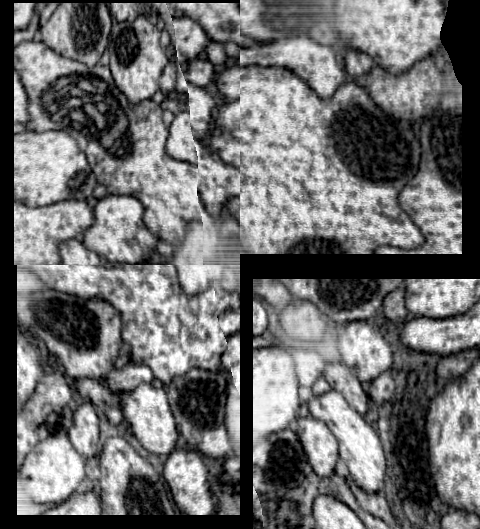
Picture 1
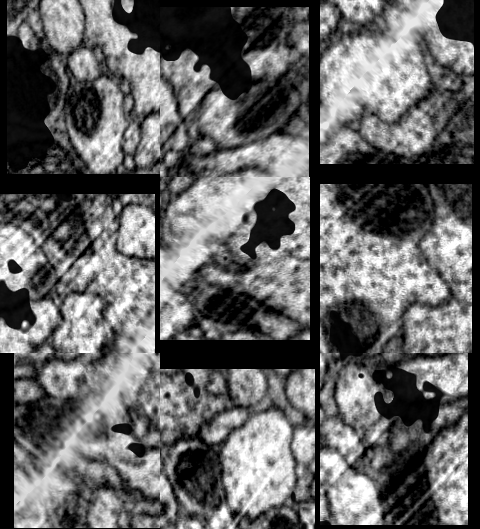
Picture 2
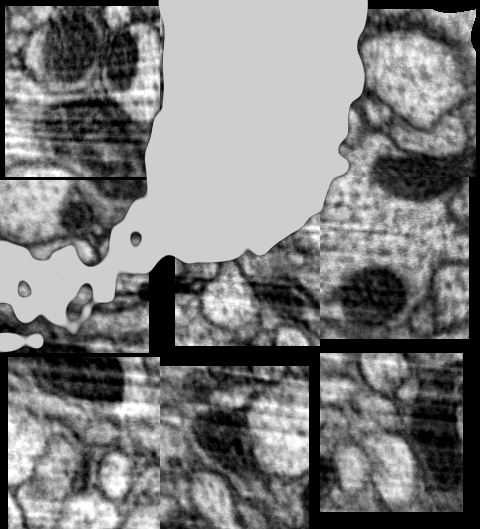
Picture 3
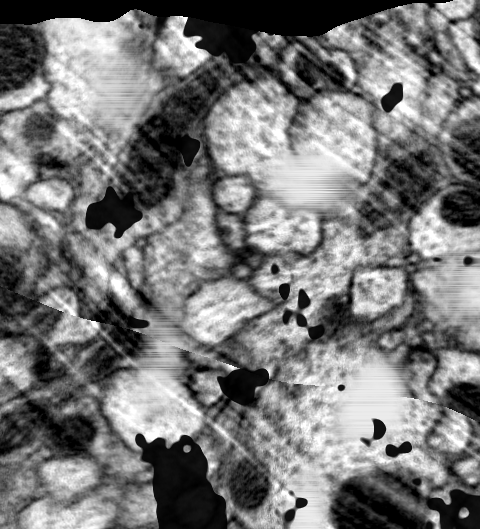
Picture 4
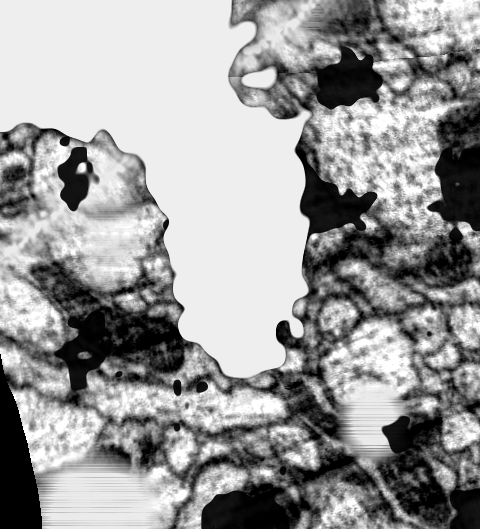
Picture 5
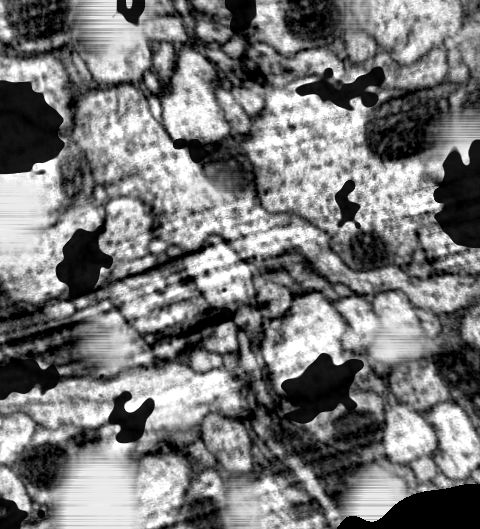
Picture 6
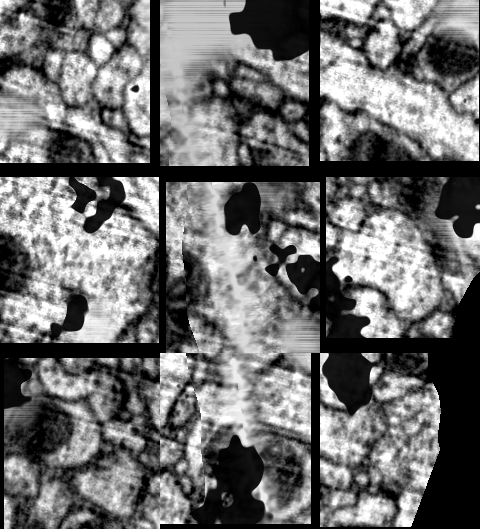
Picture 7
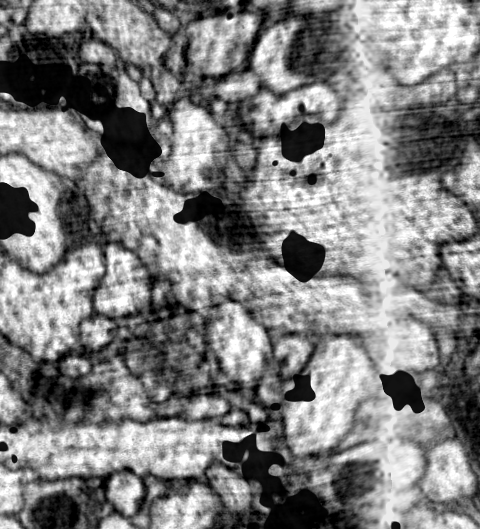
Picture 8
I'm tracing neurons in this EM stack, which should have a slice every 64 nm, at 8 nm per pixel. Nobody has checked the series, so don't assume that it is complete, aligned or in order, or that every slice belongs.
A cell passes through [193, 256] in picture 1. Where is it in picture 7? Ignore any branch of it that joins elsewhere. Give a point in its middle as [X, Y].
[207, 133]

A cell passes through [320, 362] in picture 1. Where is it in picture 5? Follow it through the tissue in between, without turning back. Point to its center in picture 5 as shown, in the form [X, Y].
[449, 357]

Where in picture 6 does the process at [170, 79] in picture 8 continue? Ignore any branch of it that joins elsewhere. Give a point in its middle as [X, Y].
[159, 27]

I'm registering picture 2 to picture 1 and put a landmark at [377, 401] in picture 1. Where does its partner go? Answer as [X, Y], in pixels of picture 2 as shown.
[369, 447]

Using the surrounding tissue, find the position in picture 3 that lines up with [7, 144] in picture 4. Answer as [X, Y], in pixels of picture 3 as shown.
[62, 523]

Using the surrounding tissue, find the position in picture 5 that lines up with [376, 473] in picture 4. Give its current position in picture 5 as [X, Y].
[437, 140]

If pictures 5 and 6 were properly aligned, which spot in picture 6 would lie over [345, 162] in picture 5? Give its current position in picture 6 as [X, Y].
[278, 173]

